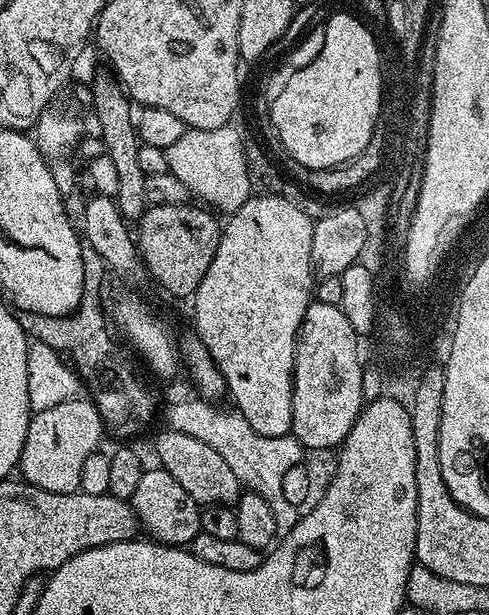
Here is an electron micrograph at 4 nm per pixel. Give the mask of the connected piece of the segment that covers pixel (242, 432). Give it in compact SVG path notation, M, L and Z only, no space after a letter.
M195 399L196 401L174 401L166 409L169 428L180 431L184 435L192 435L192 439L200 439L200 443L208 443L212 451L217 451L232 467L232 475L236 475L239 486L249 492L258 493L272 507L272 516L276 518L278 537L284 538L292 527L296 527L300 516L299 506L288 503L284 499L284 474L291 467L303 464L304 450L295 437L269 437L256 435L252 427L248 427L248 419L233 407L221 409L221 404L213 400Z

